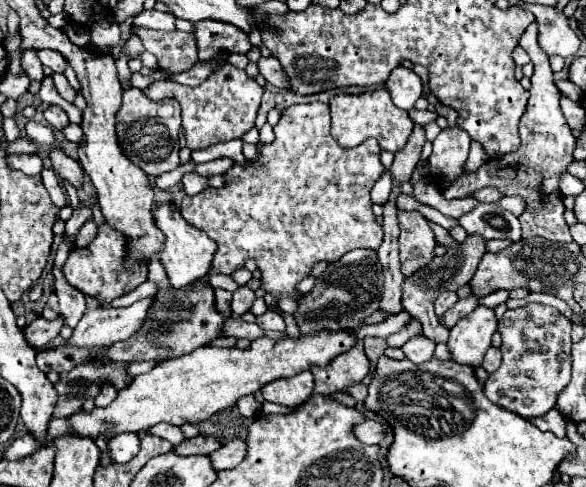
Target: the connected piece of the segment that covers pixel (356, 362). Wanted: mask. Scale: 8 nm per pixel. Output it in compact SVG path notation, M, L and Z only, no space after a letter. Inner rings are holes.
M357 341L351 351L337 355L327 367L311 367L311 373L315 377L315 395L331 395L343 387L349 387L351 383L363 381L363 377L369 373L369 361L365 357L363 343Z

